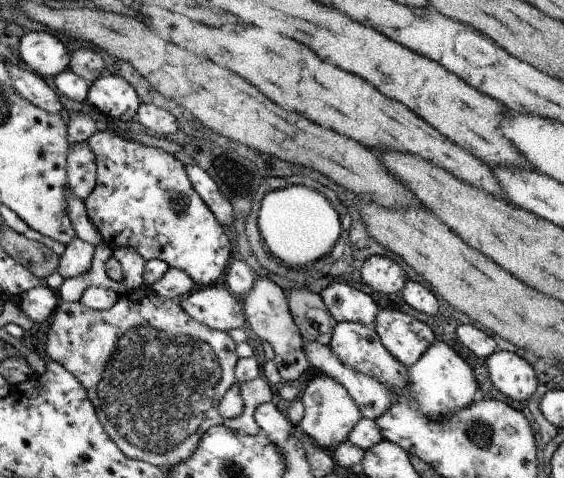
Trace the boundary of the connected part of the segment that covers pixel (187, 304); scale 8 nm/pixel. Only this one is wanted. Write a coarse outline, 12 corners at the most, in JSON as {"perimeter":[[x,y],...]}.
{"perimeter":[[223,284],[181,299],[192,319],[229,332],[245,322],[242,300]]}

